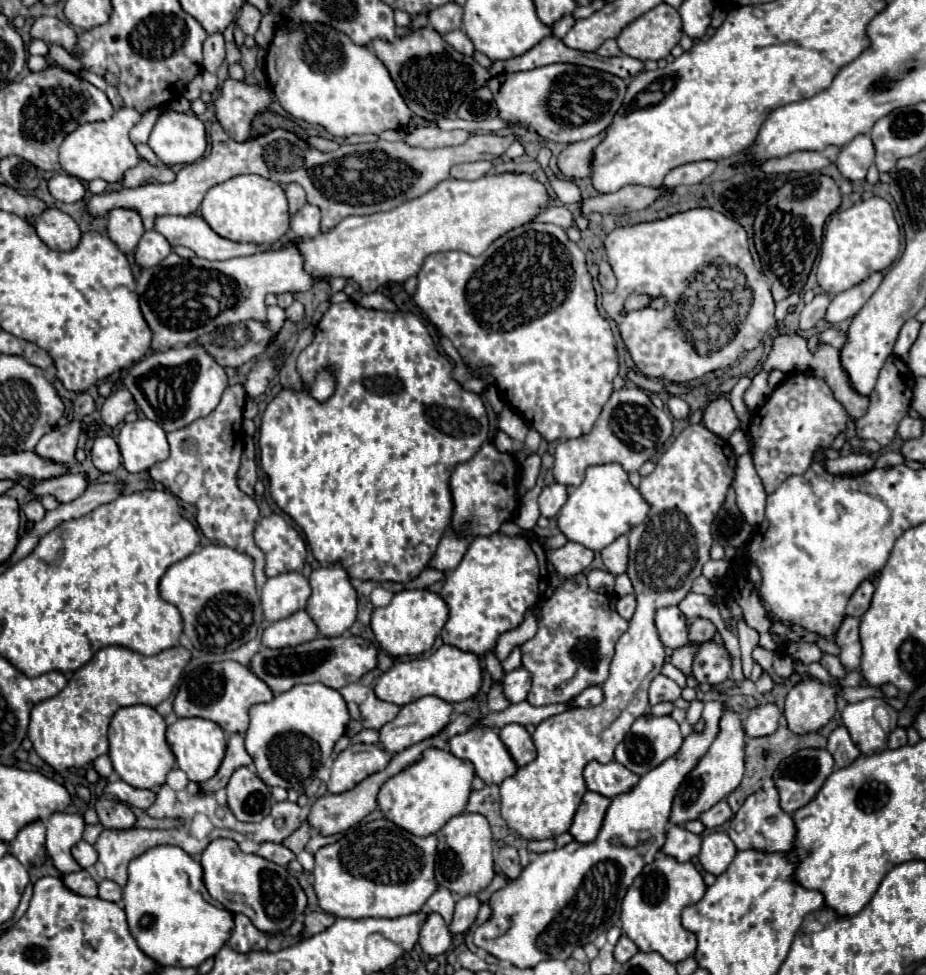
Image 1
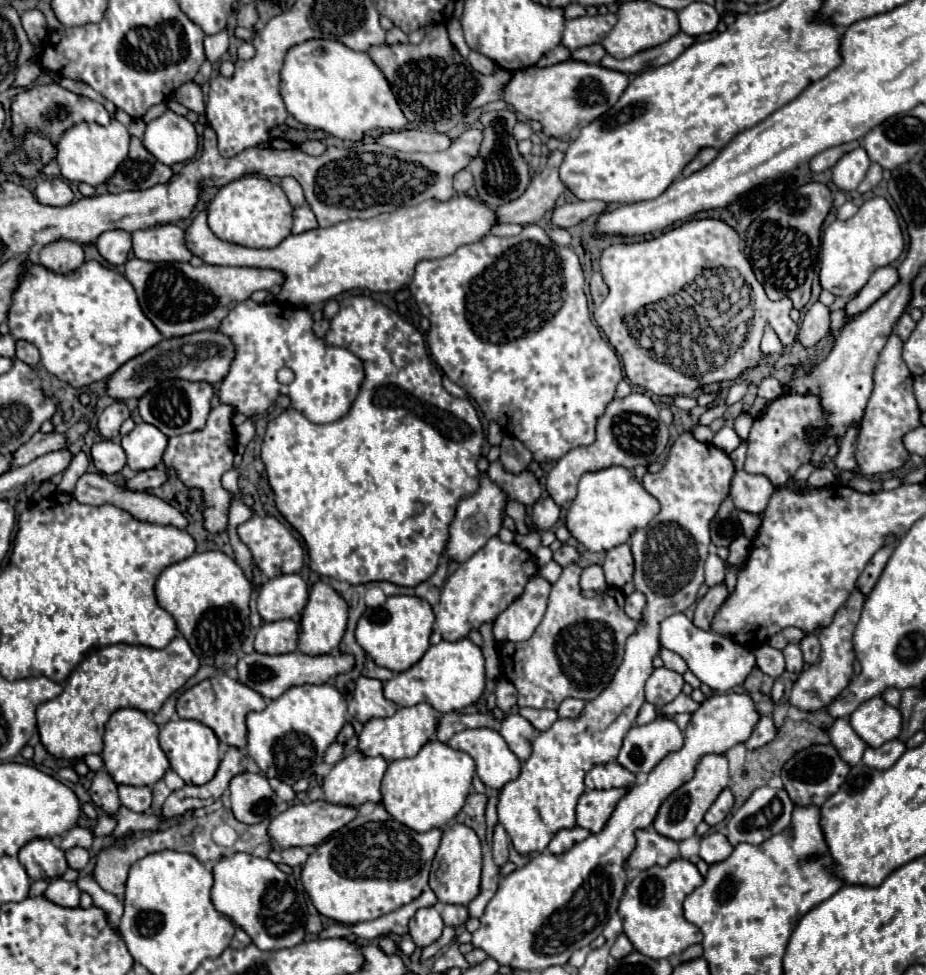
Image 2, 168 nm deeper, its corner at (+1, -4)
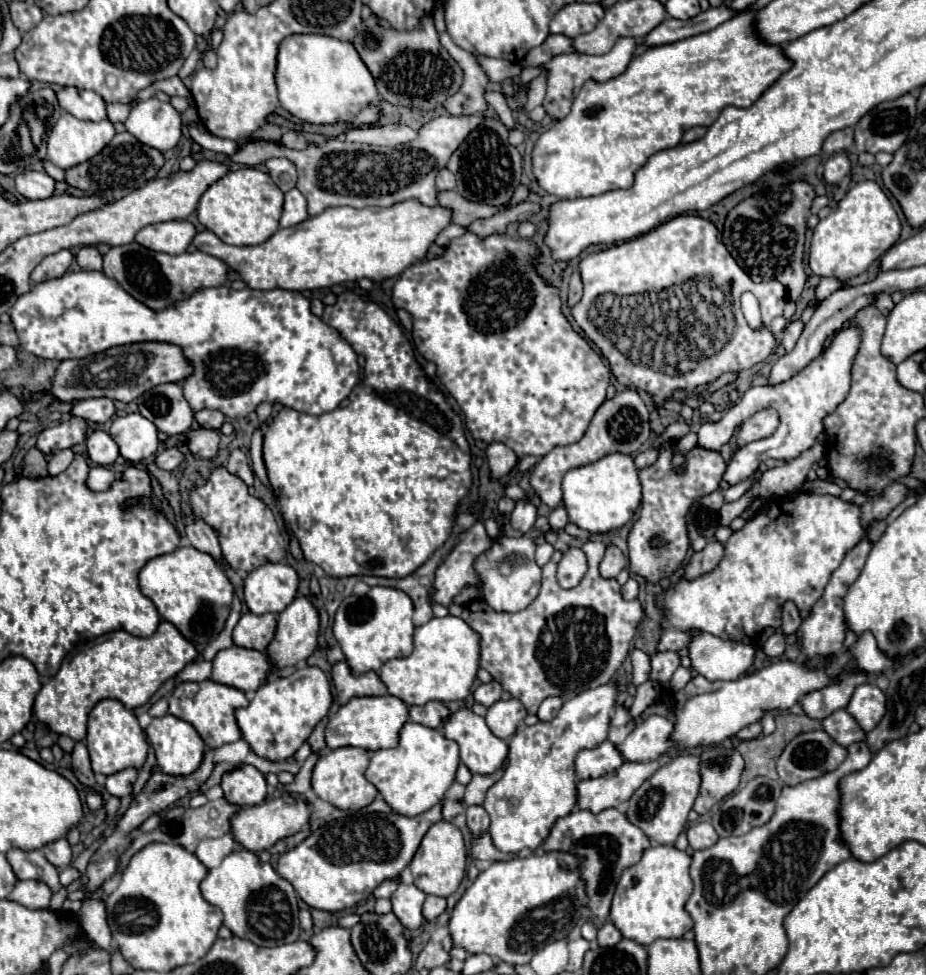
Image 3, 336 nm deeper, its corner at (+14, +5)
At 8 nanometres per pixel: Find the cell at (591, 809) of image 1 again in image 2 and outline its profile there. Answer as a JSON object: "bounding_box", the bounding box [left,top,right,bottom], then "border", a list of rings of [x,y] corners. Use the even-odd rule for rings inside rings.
{"bounding_box":[577,788,627,834],"border":[[[627,788],[611,790],[587,790],[577,804],[577,826],[591,830],[593,834],[601,832],[607,820],[611,818],[617,802],[625,796]]]}

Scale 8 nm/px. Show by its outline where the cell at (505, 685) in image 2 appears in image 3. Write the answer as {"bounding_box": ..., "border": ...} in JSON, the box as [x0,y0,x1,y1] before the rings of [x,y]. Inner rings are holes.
{"bounding_box":[474,681,502,707],"border":[[[490,681],[490,683],[482,683],[476,691],[474,691],[474,699],[478,703],[482,703],[484,707],[494,705],[502,695],[502,685],[498,681]]]}

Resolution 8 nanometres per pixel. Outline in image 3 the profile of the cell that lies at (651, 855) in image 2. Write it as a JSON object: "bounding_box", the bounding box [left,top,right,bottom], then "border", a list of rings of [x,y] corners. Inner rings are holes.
{"bounding_box":[544,809,650,927],"border":[[[574,809],[570,815],[558,819],[550,835],[544,841],[544,851],[568,851],[574,855],[582,855],[584,863],[580,865],[582,877],[586,879],[586,895],[588,895],[588,907],[592,911],[592,921],[596,927],[600,927],[610,911],[610,901],[614,895],[614,887],[618,883],[620,873],[634,865],[642,851],[650,847],[650,839],[642,833],[640,827],[634,827],[626,815],[618,809],[608,809],[598,815],[582,809]]]}

